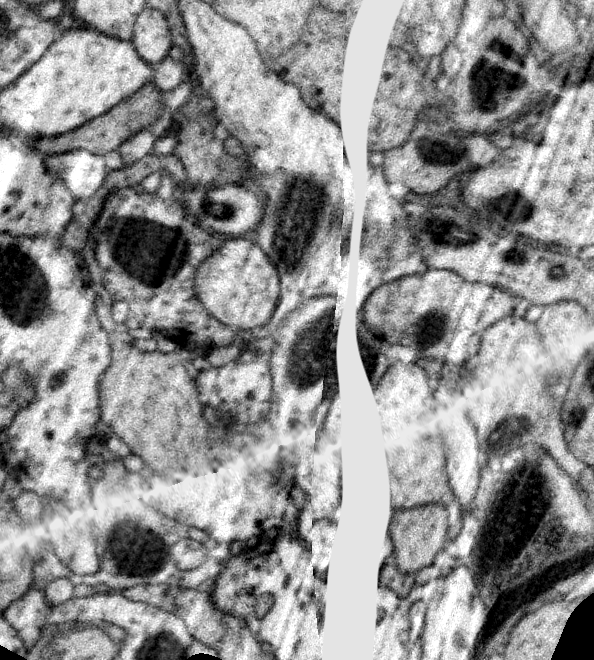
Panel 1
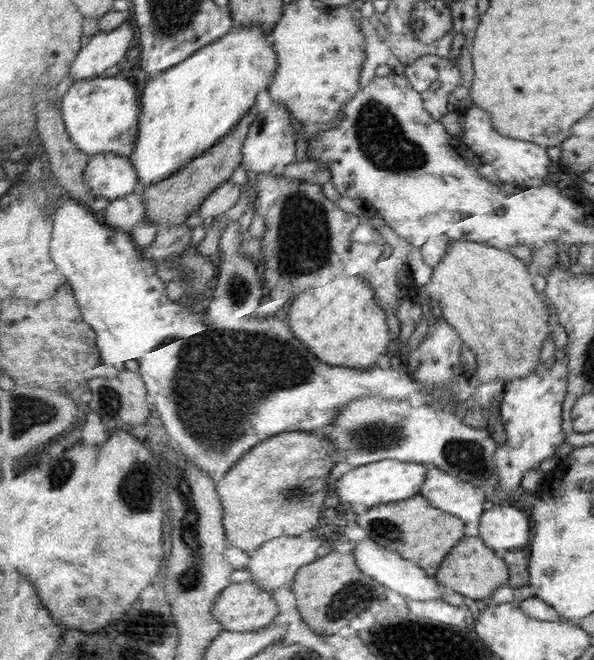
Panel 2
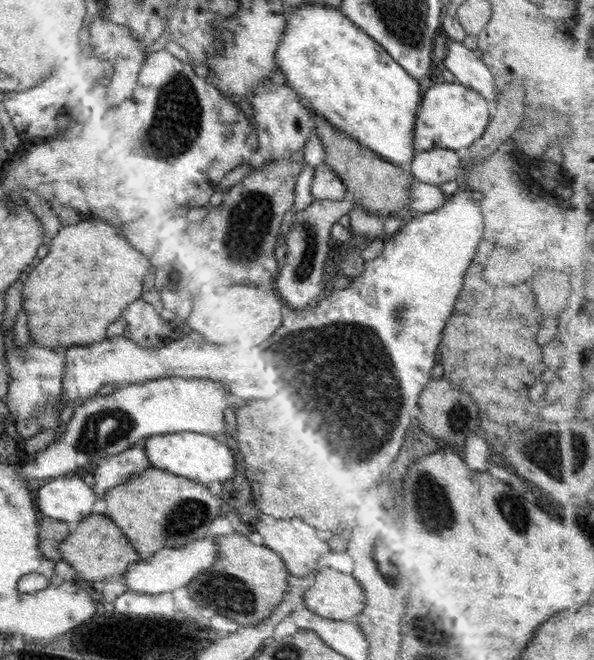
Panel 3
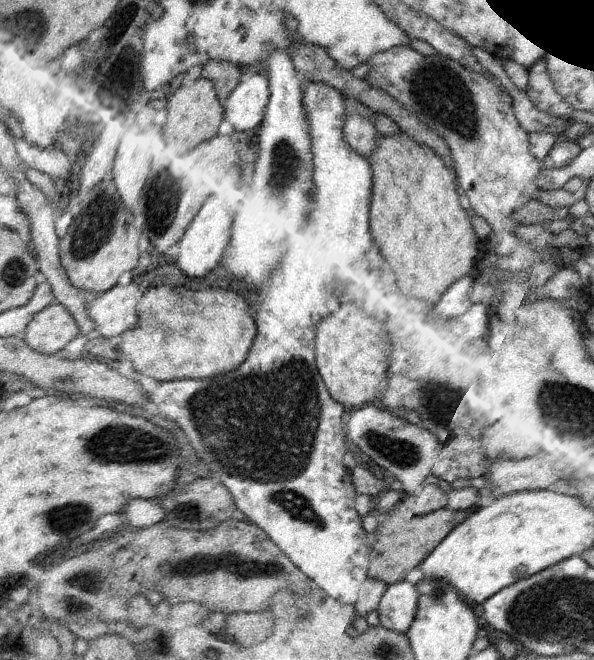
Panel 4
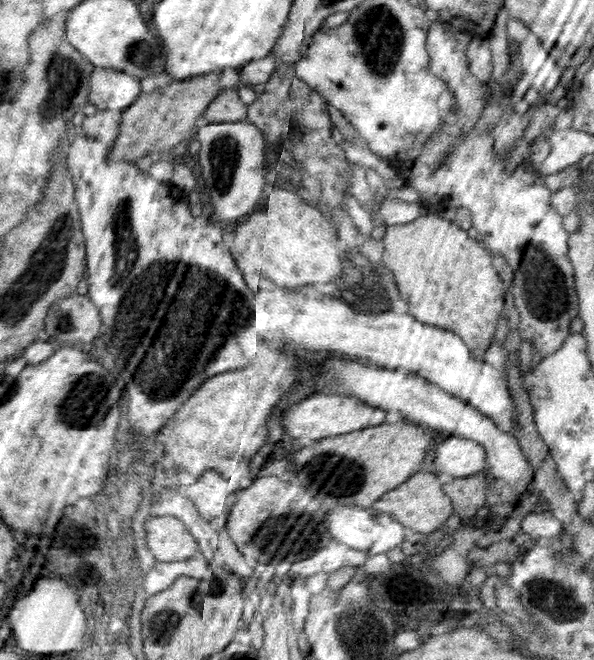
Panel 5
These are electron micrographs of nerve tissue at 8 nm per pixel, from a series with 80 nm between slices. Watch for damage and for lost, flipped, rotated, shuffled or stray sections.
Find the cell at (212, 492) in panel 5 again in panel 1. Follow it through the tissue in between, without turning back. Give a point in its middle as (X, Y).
(513, 343)

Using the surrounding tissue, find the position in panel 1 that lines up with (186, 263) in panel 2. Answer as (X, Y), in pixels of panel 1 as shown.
(196, 146)

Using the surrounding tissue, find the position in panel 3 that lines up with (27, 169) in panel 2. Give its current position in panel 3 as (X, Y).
(514, 164)

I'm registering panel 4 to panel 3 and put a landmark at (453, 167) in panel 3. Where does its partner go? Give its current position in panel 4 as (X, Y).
(393, 624)

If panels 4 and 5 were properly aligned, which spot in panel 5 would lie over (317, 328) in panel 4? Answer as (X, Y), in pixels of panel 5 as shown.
(293, 293)

